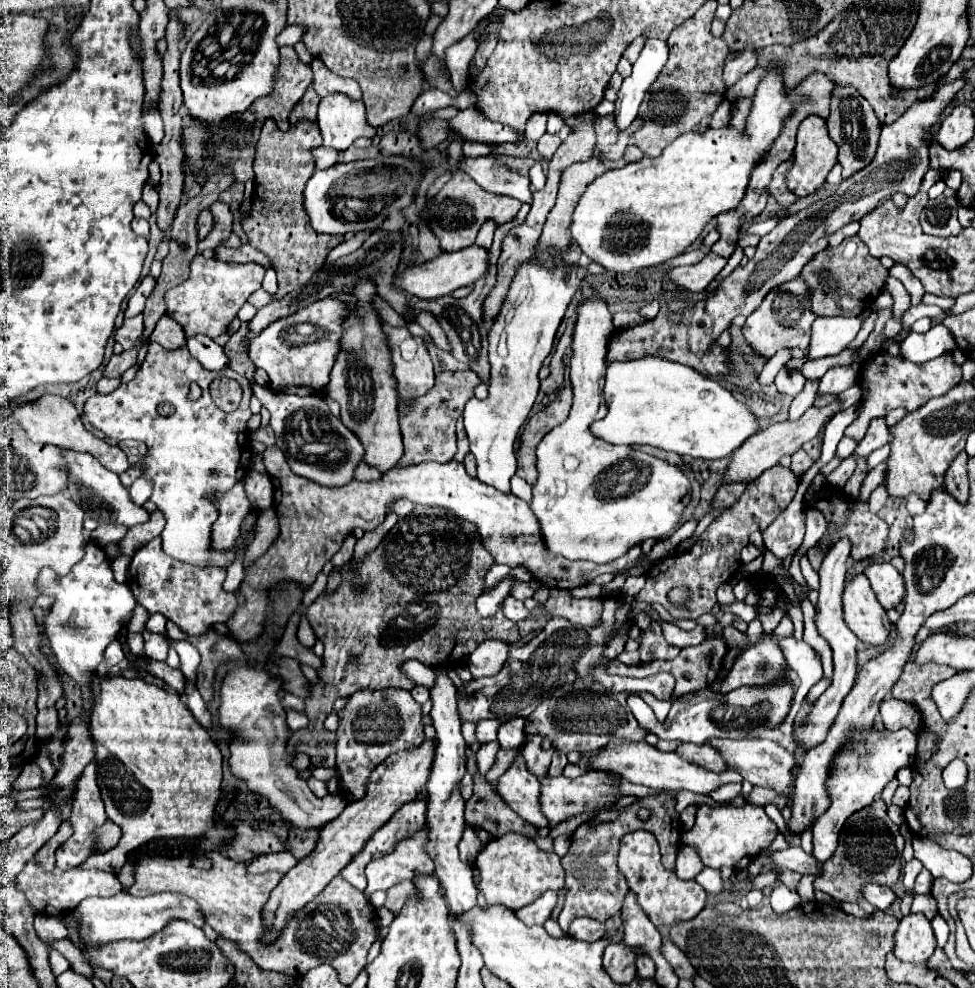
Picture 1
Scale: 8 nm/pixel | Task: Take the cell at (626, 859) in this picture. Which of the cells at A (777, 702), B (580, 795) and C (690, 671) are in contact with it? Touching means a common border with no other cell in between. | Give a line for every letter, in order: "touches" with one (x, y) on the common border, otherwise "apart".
A: apart
B: apart
C: apart

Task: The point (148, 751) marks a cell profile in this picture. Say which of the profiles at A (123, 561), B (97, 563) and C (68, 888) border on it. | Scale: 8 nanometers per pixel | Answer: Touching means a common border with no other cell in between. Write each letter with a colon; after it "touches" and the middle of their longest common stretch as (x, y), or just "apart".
A: apart
B: touches (90, 687)
C: touches (97, 868)

